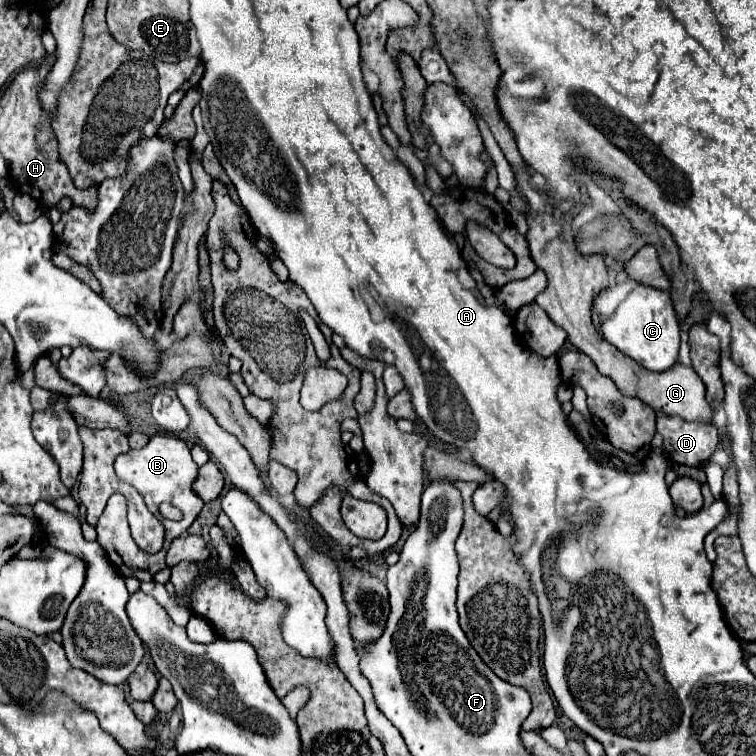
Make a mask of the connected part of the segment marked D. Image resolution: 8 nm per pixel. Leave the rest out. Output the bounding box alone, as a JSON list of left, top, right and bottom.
[657,416,719,466]

